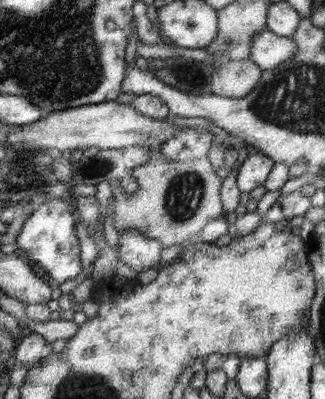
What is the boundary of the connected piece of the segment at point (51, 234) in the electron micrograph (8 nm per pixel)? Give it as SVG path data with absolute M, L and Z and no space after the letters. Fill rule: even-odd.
M50 199L33 211L25 221L16 239L18 248L44 268L50 278L58 283L82 277L81 261L78 259L80 240L76 236L76 200Z

